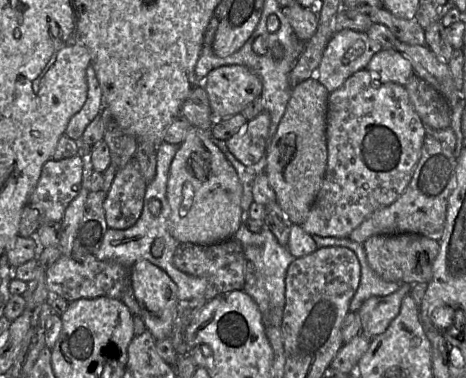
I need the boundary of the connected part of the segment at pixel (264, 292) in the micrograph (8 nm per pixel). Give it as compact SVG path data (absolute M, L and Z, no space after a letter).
M265 224L259 233L253 233L242 225L234 235L234 239L241 243L245 258L247 261L252 262L255 268L255 283L245 283L243 291L252 297L258 305L265 327L267 327L267 325L280 326L282 324L285 307L286 274L290 264L295 258L290 254L286 246L279 244L276 237Z

